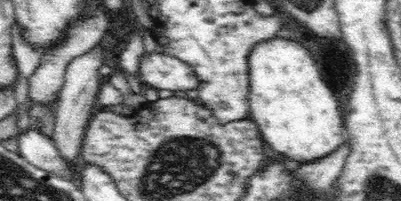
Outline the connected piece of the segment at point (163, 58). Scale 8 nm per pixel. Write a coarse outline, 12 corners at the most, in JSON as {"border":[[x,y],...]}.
{"border":[[142,52],[139,79],[157,90],[199,85],[193,69],[166,52]]}

